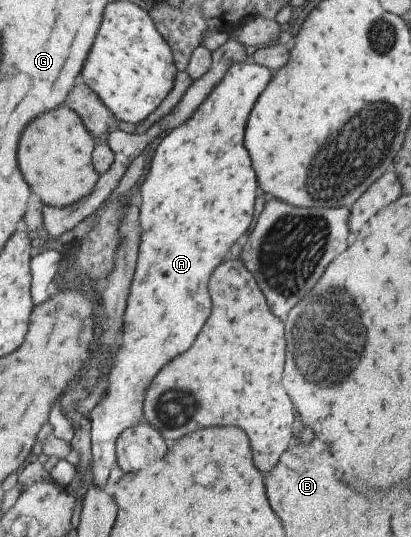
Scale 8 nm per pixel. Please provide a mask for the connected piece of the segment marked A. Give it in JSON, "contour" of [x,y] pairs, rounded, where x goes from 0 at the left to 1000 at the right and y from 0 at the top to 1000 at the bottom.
{"contour":[[[613,108],[606,115],[569,119],[479,209],[445,235],[404,251],[375,279],[363,320],[348,335],[353,343],[343,343],[341,350],[341,473],[316,536],[314,574],[302,585],[297,635],[275,667],[280,682],[265,700],[260,741],[214,773],[224,793],[224,901],[241,909],[260,901],[270,875],[287,864],[290,814],[353,782],[355,737],[377,702],[474,641],[509,596],[518,575],[509,521],[518,507],[552,480],[572,451],[601,436],[620,413],[630,343],[596,272],[596,238],[630,179],[645,171],[669,134],[674,130],[650,121],[635,123]]]}

